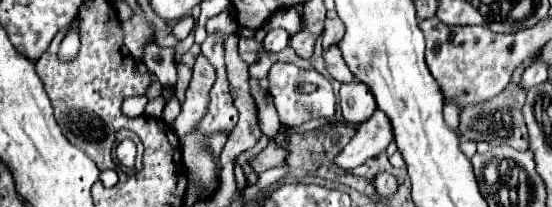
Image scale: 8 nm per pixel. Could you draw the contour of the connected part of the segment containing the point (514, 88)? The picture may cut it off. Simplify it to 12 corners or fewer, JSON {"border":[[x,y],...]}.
{"border":[[518,82],[462,108],[460,134],[492,146],[528,148]]}

